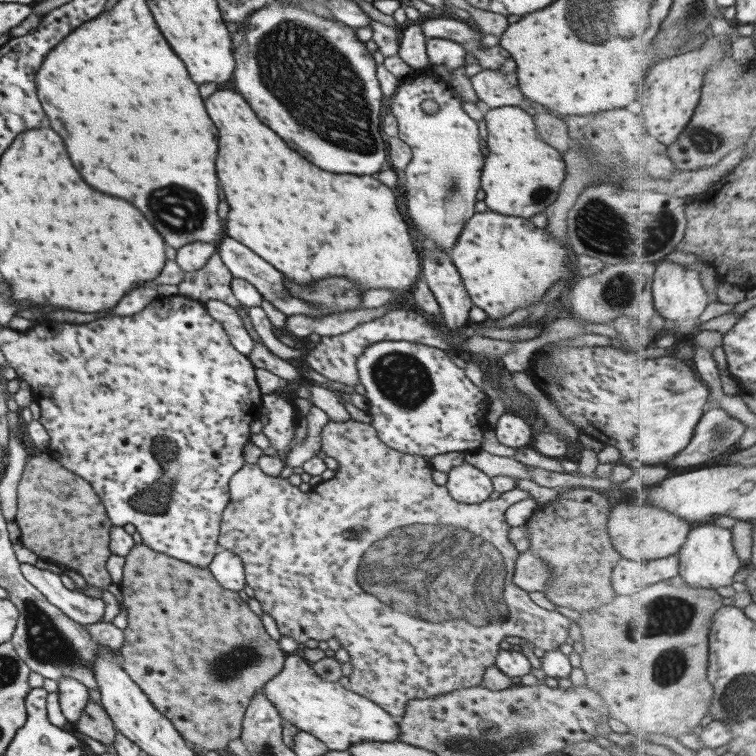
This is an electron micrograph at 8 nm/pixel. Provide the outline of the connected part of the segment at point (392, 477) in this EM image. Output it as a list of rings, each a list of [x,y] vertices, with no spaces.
[[[347,419],[344,421],[327,421],[318,432],[320,450],[326,457],[337,462],[337,468],[330,480],[321,481],[308,492],[301,493],[291,486],[286,479],[278,476],[265,476],[256,464],[243,463],[240,470],[231,476],[228,482],[229,503],[221,513],[217,543],[220,550],[230,550],[243,563],[246,585],[253,590],[253,598],[276,622],[281,635],[290,636],[298,644],[309,638],[317,641],[336,638],[340,647],[349,655],[352,666],[347,690],[363,695],[374,702],[387,714],[399,718],[404,713],[409,699],[422,699],[438,694],[450,693],[463,687],[479,686],[483,670],[494,664],[499,650],[499,641],[505,636],[523,638],[543,651],[552,651],[563,644],[571,620],[557,611],[543,610],[531,602],[528,593],[512,583],[512,572],[518,552],[509,543],[509,525],[505,523],[504,512],[515,502],[531,498],[525,490],[515,488],[499,494],[495,500],[485,500],[479,504],[461,504],[449,497],[445,486],[435,485],[431,477],[432,469],[428,462],[412,454],[403,454],[385,446],[376,430],[369,424]]]

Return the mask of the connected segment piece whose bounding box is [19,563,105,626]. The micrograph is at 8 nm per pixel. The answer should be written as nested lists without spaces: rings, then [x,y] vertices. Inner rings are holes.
[[[19,563],[23,578],[38,592],[71,620],[84,626],[98,623],[103,616],[103,600],[87,598],[81,592],[63,587],[60,575],[32,564]]]

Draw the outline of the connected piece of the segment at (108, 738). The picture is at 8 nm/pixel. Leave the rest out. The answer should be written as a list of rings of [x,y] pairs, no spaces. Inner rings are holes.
[[[91,699],[83,705],[81,714],[75,722],[75,728],[77,728],[77,732],[84,734],[87,738],[109,747],[112,746],[113,736],[117,731],[102,705]]]

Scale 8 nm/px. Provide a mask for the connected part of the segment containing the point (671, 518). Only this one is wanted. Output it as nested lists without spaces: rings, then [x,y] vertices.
[[[619,495],[615,506],[610,508],[607,517],[607,533],[609,533],[609,539],[611,539],[611,545],[613,548],[627,560],[655,560],[658,558],[667,558],[673,555],[677,555],[682,549],[682,546],[687,542],[689,534],[691,534],[692,525],[683,520],[682,516],[673,514],[671,511],[663,508],[655,508],[655,506],[649,506],[647,502],[627,502],[623,495]]]

